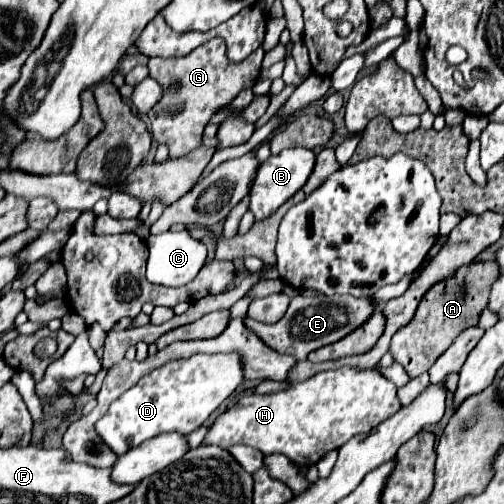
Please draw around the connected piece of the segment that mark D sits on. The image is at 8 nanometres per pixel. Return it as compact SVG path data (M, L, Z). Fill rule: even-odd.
M199 353L187 359L167 361L165 365L145 375L125 395L115 399L95 427L103 441L117 455L131 451L133 447L159 433L183 431L187 435L201 427L207 421L207 417L243 383L243 379L245 373L241 357L237 353Z

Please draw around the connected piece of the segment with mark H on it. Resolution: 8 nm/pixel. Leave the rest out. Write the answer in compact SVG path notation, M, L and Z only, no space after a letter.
M343 367L335 371L321 371L307 381L293 381L283 391L269 393L269 395L245 395L241 397L235 407L227 409L213 427L209 429L205 437L205 445L217 445L217 447L231 447L235 443L243 443L249 447L259 449L263 455L271 453L283 453L299 467L311 467L323 459L329 451L339 449L345 445L351 437L369 433L373 427L377 427L381 421L391 417L401 409L401 403L397 399L397 387L389 379L385 379L375 369L355 369L355 367Z

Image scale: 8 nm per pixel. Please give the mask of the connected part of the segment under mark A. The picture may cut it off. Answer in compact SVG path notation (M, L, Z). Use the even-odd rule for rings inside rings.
M471 261L469 265L459 267L453 277L447 277L435 283L423 295L411 323L393 335L389 351L395 363L403 365L411 379L429 371L435 359L455 341L455 337L465 327L475 327L479 323L479 317L487 309L487 303L489 303L491 285L497 281L497 277L499 277L499 263Z

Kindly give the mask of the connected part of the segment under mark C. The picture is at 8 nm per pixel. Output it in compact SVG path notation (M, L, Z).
M187 229L175 235L151 235L147 239L147 247L151 253L147 263L147 281L163 287L181 287L195 279L207 257L207 247L201 241L195 241Z

